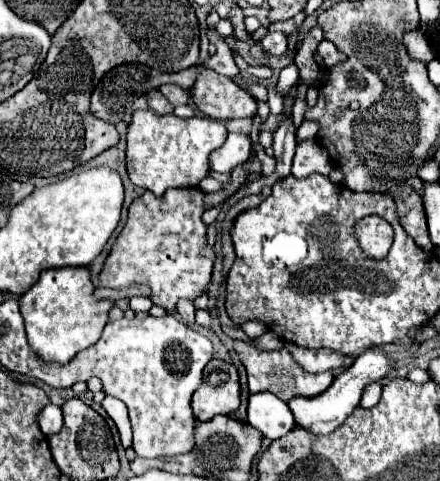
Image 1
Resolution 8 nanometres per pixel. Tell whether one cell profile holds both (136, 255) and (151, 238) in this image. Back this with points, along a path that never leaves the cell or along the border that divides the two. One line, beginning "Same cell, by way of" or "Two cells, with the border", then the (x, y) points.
Same cell, by way of (142, 246)

